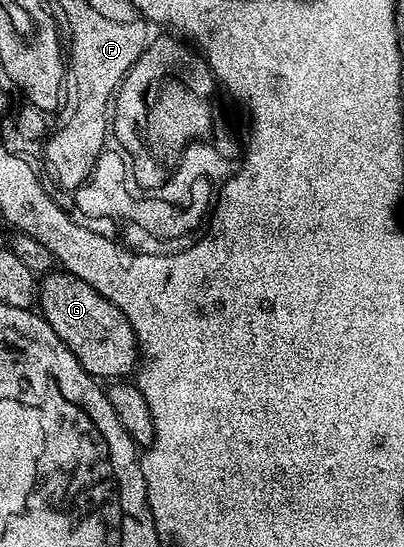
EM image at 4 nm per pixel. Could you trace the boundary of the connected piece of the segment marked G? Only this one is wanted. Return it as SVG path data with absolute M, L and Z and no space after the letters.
M53 270L38 284L38 311L62 338L62 342L78 358L89 376L100 382L116 382L137 371L136 335L122 310L98 294L82 278L63 270Z

